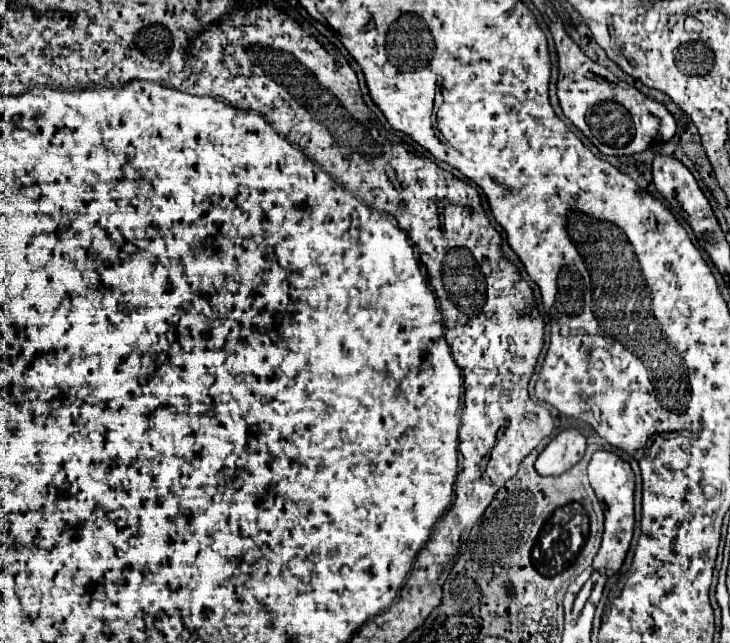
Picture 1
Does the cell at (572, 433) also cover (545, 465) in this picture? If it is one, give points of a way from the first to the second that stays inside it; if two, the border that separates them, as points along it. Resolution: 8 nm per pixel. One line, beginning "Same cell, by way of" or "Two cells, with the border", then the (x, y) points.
Same cell, by way of (561, 446)

